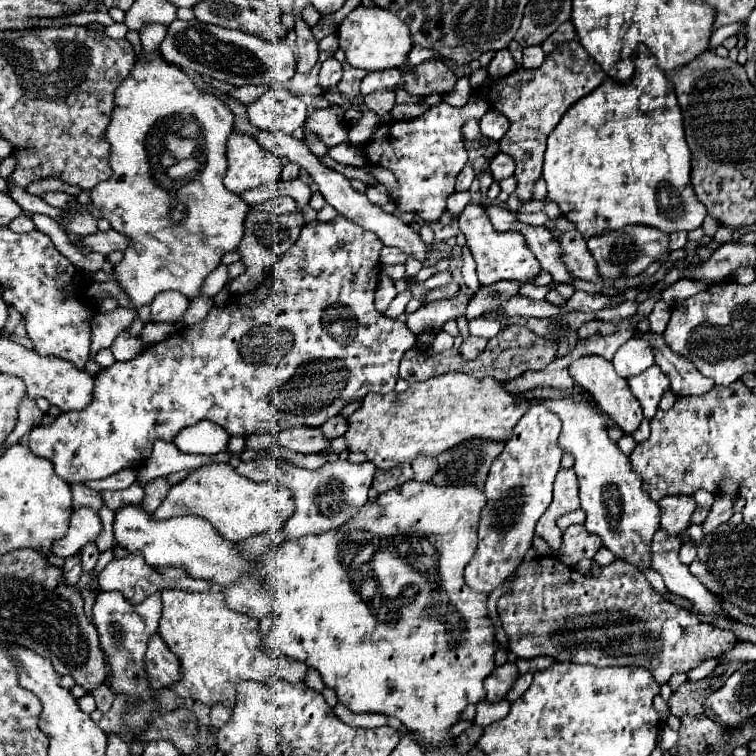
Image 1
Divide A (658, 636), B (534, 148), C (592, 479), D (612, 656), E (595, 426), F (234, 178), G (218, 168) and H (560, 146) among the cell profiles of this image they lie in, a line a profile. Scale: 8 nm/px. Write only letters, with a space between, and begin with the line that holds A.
A D
B
C E
F
G
H

